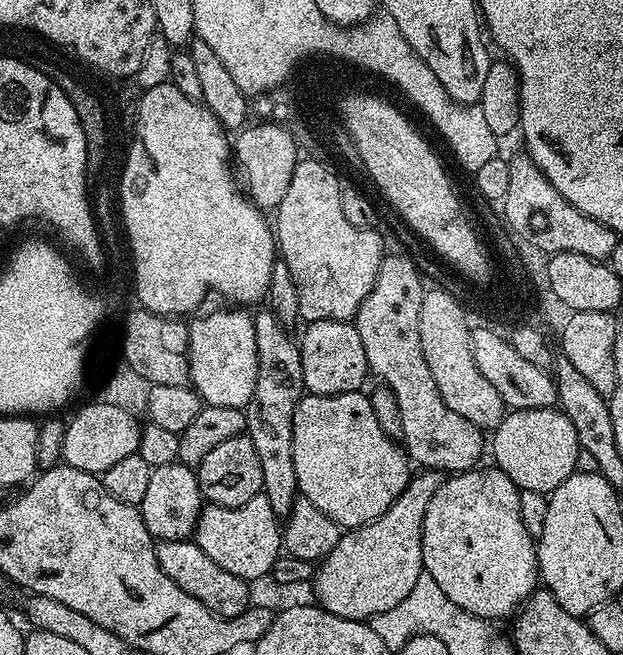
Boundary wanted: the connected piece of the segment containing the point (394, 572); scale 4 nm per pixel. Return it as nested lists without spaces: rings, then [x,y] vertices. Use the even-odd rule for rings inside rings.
[[[424,470],[421,476],[413,475],[408,481],[406,490],[374,522],[364,524],[361,528],[353,528],[345,531],[340,537],[338,546],[323,560],[319,561],[316,572],[316,581],[312,588],[316,591],[315,603],[324,611],[342,617],[343,620],[371,621],[373,617],[386,614],[402,602],[414,590],[414,582],[418,582],[420,573],[424,571],[424,559],[422,558],[422,534],[424,533],[424,519],[426,518],[426,506],[430,506],[430,498],[440,488],[442,476],[439,472]]]

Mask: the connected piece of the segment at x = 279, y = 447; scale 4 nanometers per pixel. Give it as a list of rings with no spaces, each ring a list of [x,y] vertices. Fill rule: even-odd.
[[[266,308],[253,315],[255,346],[258,347],[258,378],[254,394],[245,408],[245,431],[258,453],[263,472],[263,495],[270,502],[278,518],[292,512],[299,495],[295,477],[293,452],[294,410],[304,395],[302,364],[299,343],[288,336],[289,332]]]

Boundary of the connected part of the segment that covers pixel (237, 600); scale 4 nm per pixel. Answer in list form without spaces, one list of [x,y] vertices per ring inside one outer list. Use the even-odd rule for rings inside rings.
[[[195,539],[159,541],[156,545],[156,557],[158,566],[162,566],[166,578],[182,586],[182,590],[186,590],[190,598],[198,598],[198,602],[202,602],[202,606],[206,606],[206,610],[210,610],[215,616],[235,618],[248,611],[249,581],[230,574],[230,570],[222,570],[222,566],[214,562],[214,558],[208,557],[206,550],[196,545]]]

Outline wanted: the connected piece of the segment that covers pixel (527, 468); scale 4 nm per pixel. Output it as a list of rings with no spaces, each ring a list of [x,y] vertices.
[[[555,407],[522,410],[521,412],[512,410],[505,415],[499,427],[491,433],[490,456],[491,452],[493,458],[496,459],[493,460],[495,467],[504,472],[506,478],[510,478],[510,482],[514,482],[521,492],[534,490],[551,494],[555,488],[562,486],[562,482],[566,482],[566,478],[570,478],[573,472],[577,471],[576,463],[578,462],[580,443],[578,434],[574,434],[574,426],[570,422],[570,418],[566,418],[563,411],[557,410]]]

